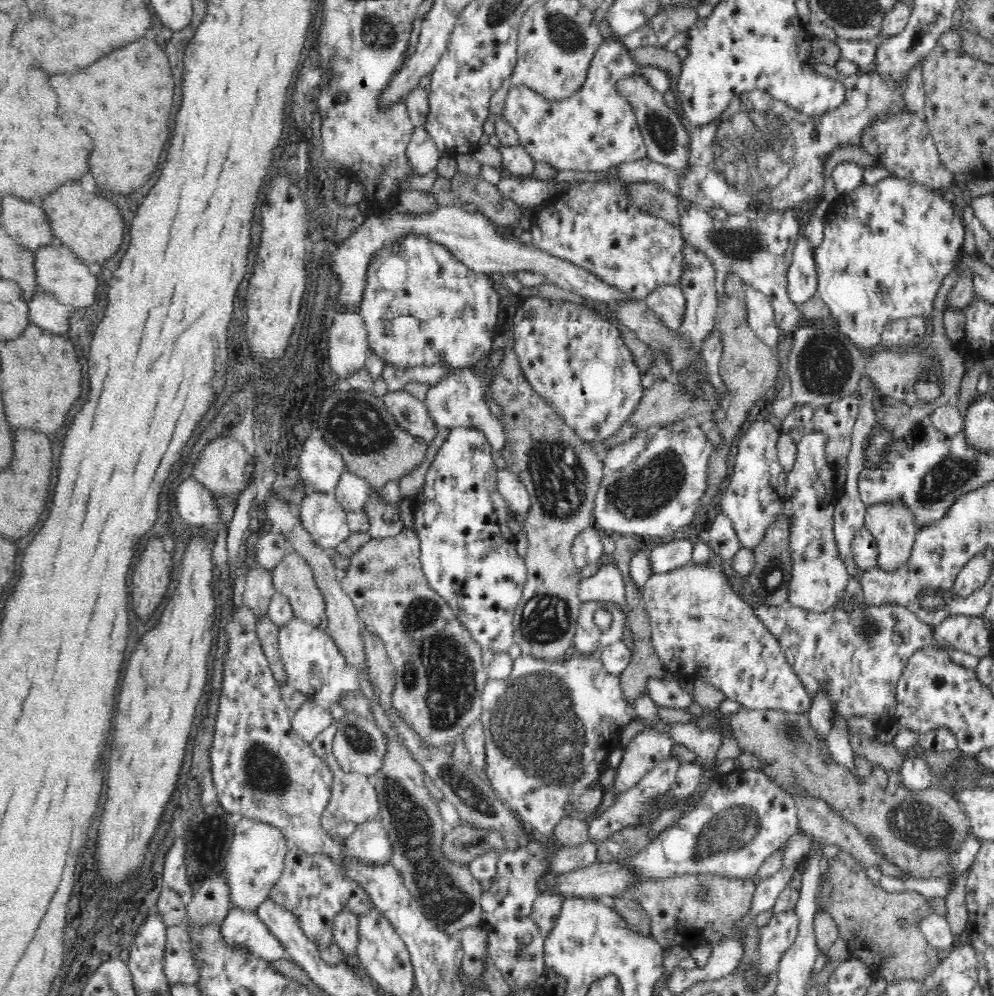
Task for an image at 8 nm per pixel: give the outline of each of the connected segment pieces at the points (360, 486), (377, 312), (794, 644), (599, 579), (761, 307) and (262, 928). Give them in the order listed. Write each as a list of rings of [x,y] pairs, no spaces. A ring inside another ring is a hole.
[[[345,471],[332,494],[346,513],[358,513],[371,491],[372,488],[362,478]]]
[[[410,236],[409,238],[402,239],[394,247],[385,248],[381,254],[373,260],[369,275],[365,300],[362,301],[359,314],[364,321],[364,328],[367,332],[367,341],[369,342],[370,348],[380,356],[380,358],[383,358],[386,363],[408,368],[418,365],[430,366],[432,364],[438,364],[439,362],[442,364],[450,364],[458,369],[470,368],[483,358],[483,355],[491,348],[493,339],[503,329],[498,319],[496,319],[498,292],[494,288],[492,280],[486,275],[481,275],[474,269],[468,268],[468,266],[453,255],[453,252],[450,252],[449,248],[428,240],[426,237]]]
[[[851,599],[843,600],[838,610],[822,614],[804,611],[794,606],[791,608],[756,606],[756,611],[757,615],[768,624],[770,632],[777,636],[790,666],[803,680],[811,697],[820,688],[819,681],[826,680],[833,711],[838,708],[844,718],[849,715],[860,715],[873,724],[888,722],[895,716],[897,682],[915,652],[936,644],[933,629],[921,623],[914,613],[902,607],[870,608],[864,605],[863,610],[860,610]]]
[[[604,559],[593,576],[580,580],[579,598],[581,602],[598,600],[601,603],[606,603],[611,600],[626,605],[625,583],[621,570],[613,559]]]
[[[744,284],[744,305],[746,305],[747,323],[764,344],[777,346],[778,330],[773,306],[765,294],[756,287]]]
[[[235,906],[225,919],[226,941],[254,949],[254,955],[274,962],[290,957],[286,945],[274,936],[269,926],[255,913]]]

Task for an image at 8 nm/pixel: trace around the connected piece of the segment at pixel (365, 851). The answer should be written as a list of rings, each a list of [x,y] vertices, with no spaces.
[[[378,816],[357,824],[356,830],[345,838],[344,845],[349,854],[367,862],[384,862],[392,852],[392,843]]]

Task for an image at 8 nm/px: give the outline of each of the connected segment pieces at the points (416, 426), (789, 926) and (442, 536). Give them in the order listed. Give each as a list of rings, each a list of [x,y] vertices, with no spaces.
[[[405,389],[388,391],[382,399],[400,430],[423,446],[432,443],[438,434],[438,428],[425,401],[416,399]]]
[[[796,908],[773,914],[770,922],[761,928],[762,974],[769,976],[779,966],[780,956],[794,943],[798,928]]]
[[[456,428],[451,430],[448,439],[442,445],[439,452],[436,453],[435,460],[432,462],[427,474],[426,481],[423,485],[423,492],[425,495],[424,502],[415,502],[413,508],[414,514],[414,528],[417,529],[421,540],[421,563],[423,571],[430,582],[430,587],[441,597],[446,600],[453,608],[456,616],[465,624],[465,627],[472,633],[472,636],[481,644],[482,647],[489,648],[495,653],[507,652],[513,642],[513,630],[512,626],[513,616],[521,599],[522,590],[526,583],[526,567],[524,567],[524,561],[516,553],[515,548],[515,536],[510,531],[507,524],[507,505],[503,496],[497,490],[497,471],[499,470],[494,464],[494,460],[491,458],[491,447],[485,440],[485,437],[478,430],[472,430],[468,428]]]

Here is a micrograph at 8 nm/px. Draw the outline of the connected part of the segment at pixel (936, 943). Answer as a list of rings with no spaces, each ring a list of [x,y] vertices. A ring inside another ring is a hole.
[[[933,913],[923,914],[916,922],[916,928],[922,932],[928,946],[939,953],[945,955],[954,947],[955,939],[950,924],[944,917]]]

